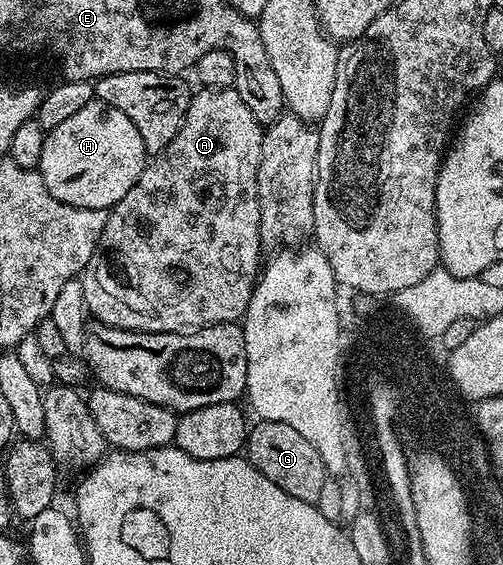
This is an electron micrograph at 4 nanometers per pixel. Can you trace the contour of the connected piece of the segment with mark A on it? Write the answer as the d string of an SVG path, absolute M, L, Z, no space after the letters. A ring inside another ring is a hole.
M234 87L208 88L196 91L192 95L191 105L185 114L185 122L177 138L173 138L173 142L165 152L160 152L148 163L143 169L141 178L137 178L133 190L129 190L129 194L125 194L125 198L121 198L121 202L117 202L114 208L108 211L105 230L101 234L97 250L81 273L88 313L98 323L108 324L110 328L133 328L136 332L185 332L207 328L210 324L234 324L242 321L247 314L255 281L261 275L261 262L259 264L261 206L257 190L257 170L263 157L261 146L264 131L264 125L259 124L257 118L253 118L249 106L245 106L245 102ZM107 296L111 300L120 300L127 308L107 308Z

